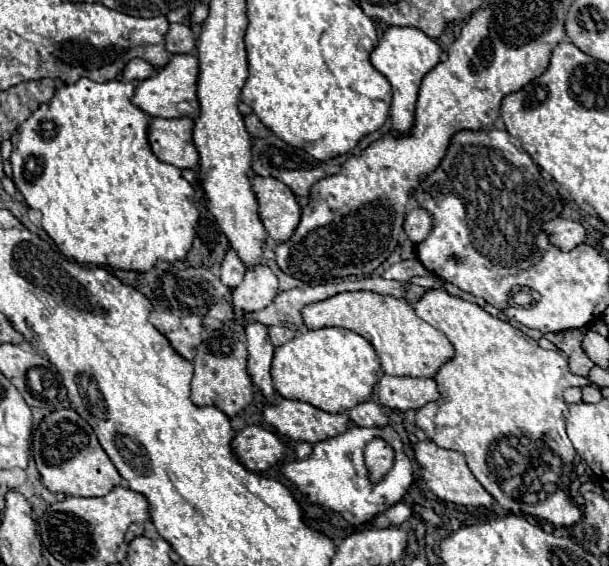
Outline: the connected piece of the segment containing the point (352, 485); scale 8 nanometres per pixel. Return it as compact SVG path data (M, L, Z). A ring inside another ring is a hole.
M351 425L345 433L315 443L313 453L311 453L309 459L303 459L303 461L299 459L299 461L285 463L283 465L283 475L291 483L295 483L297 489L303 495L307 495L307 499L311 503L321 505L325 511L349 513L349 523L351 525L369 523L375 515L379 515L387 507L399 503L403 499L403 495L409 491L411 483L413 483L411 459L405 455L401 437L395 433L395 429L391 425L387 425L387 427L371 427L371 429ZM375 437L381 437L383 441L387 441L393 447L395 465L385 475L385 479L381 483L371 485L367 481L367 469L365 469L365 463L363 463L363 449Z

